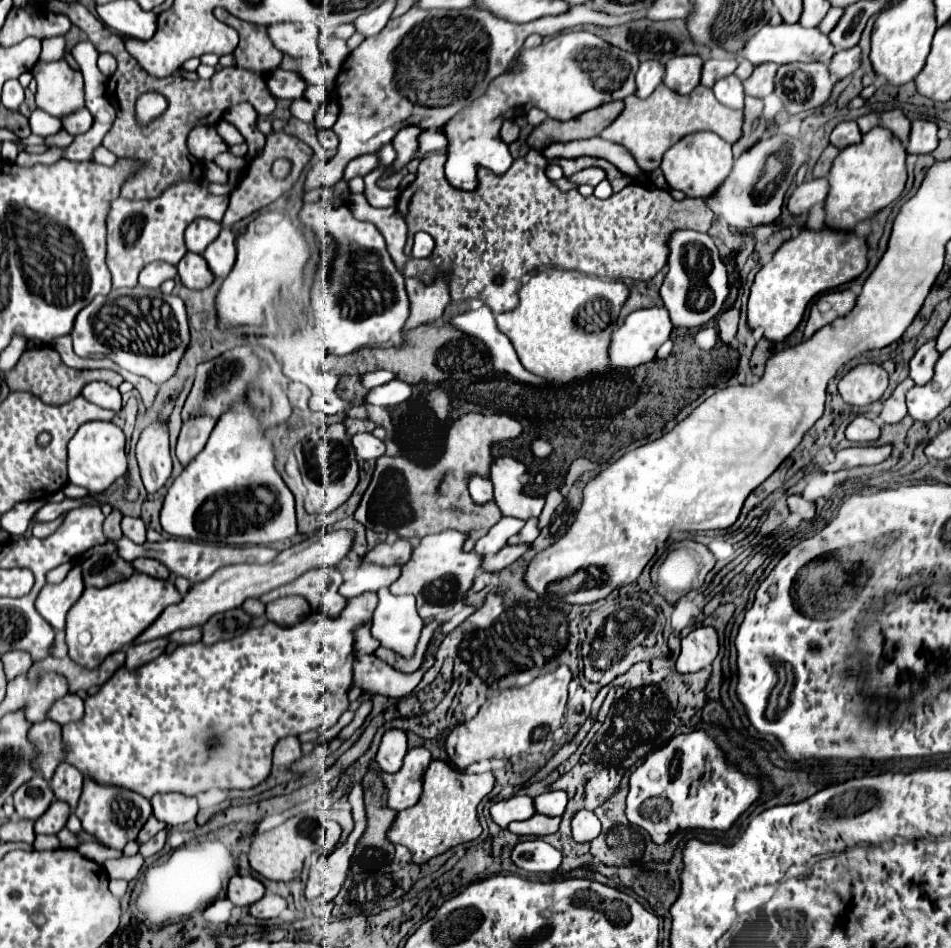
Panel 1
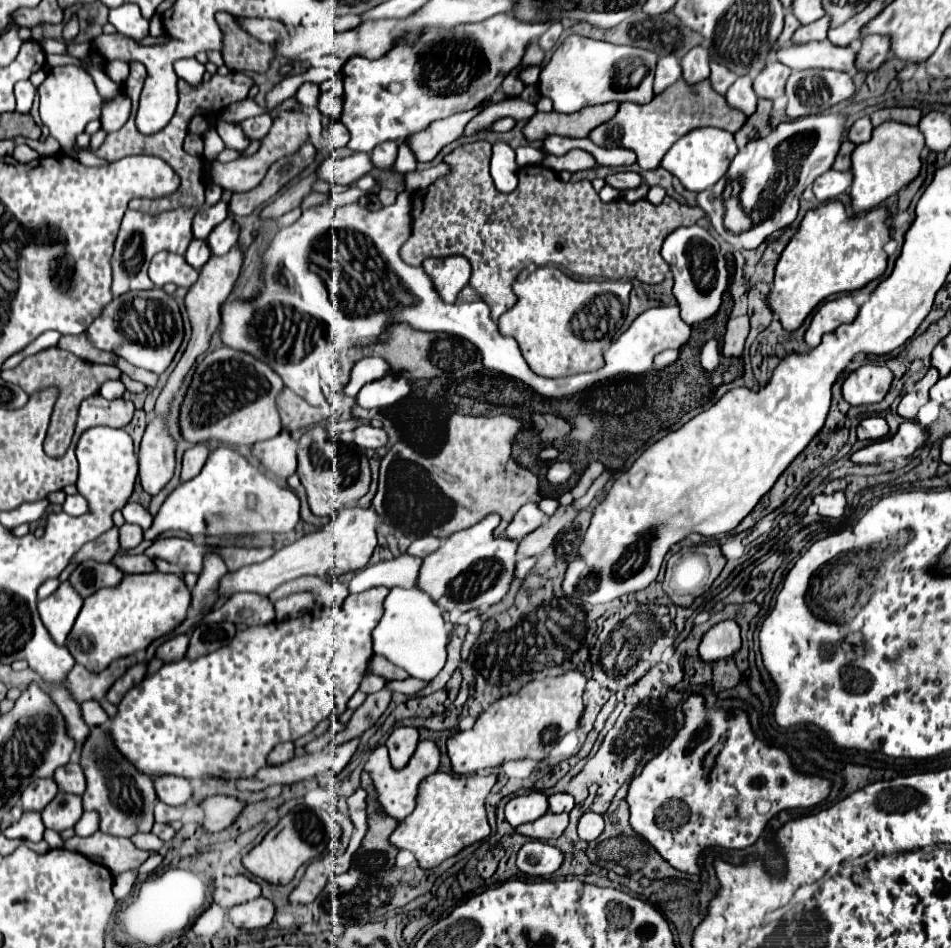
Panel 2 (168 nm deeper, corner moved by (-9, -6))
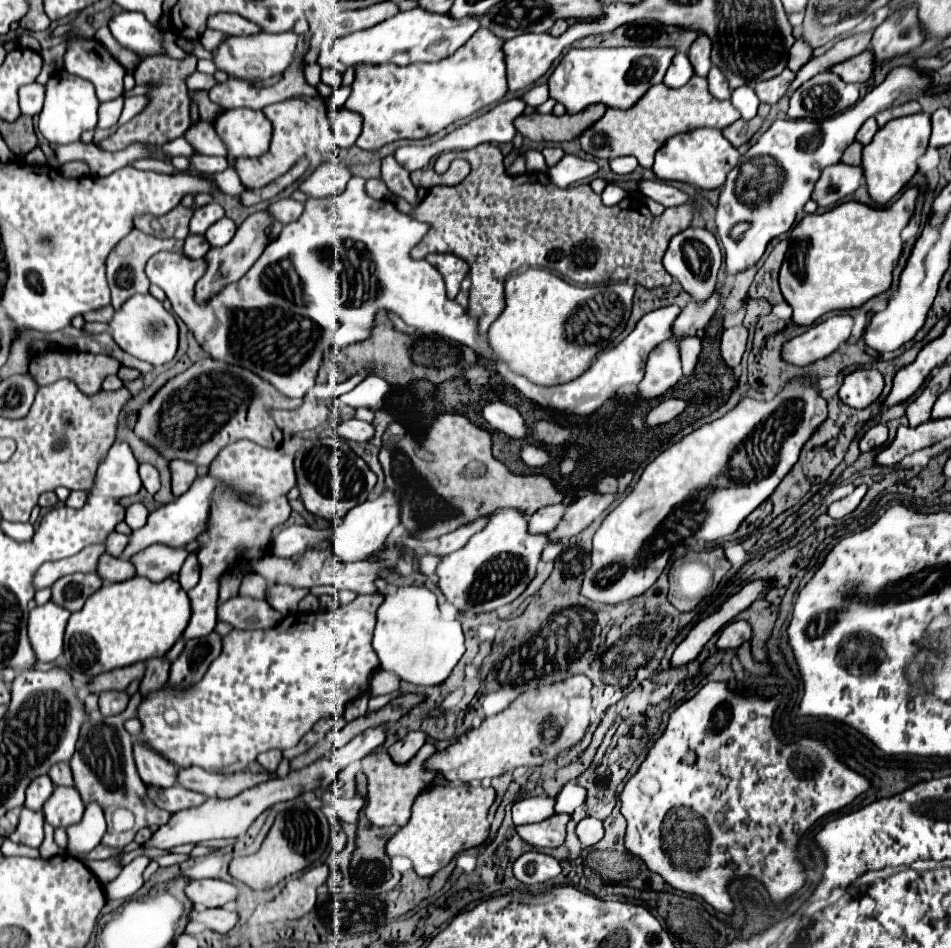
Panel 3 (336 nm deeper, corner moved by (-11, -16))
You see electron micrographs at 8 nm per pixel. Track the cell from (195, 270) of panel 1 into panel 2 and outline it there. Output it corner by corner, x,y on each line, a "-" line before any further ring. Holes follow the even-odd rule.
197,238
191,240
191,244
189,244
187,252
185,252
185,260
187,260
193,268
197,268
197,270
209,260
209,256
211,256
211,250
209,250
207,242
201,242
201,240
197,240

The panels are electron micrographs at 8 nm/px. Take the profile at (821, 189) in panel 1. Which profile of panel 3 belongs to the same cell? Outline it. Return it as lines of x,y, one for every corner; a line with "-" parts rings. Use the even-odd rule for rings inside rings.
835,164
823,170
821,178
815,184
815,192
811,198
819,206
829,208
837,204
839,200
843,200
845,196
853,194
861,186
861,182
863,182
863,170
859,166

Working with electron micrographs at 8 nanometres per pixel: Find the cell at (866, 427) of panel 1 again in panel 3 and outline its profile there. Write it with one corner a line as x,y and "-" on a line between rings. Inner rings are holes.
875,424
873,428
869,428
863,438
859,440
859,448
861,452
869,452
875,448
881,448
887,442
887,426
885,424

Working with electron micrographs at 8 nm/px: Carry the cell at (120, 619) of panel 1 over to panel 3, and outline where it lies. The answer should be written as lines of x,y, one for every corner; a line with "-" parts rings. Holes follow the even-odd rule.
135,576
117,584
103,584
87,600
83,610
71,614
65,636
67,664
87,676
97,676
115,668
145,662
147,658
165,656
183,636
191,618
191,602
177,580
151,582

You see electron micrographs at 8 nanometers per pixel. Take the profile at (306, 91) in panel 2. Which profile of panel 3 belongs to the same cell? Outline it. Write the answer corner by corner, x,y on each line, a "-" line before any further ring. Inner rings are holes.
311,64
311,66
305,66
305,80
307,84
311,86
317,86
321,82
321,66
319,64

